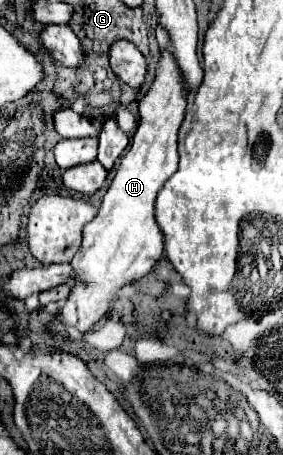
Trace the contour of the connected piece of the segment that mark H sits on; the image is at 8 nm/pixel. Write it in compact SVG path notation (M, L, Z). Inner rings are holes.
M165 49L165 51L161 51L155 81L153 81L151 89L147 91L147 95L139 101L141 119L139 119L139 127L133 137L133 145L127 151L127 155L121 159L121 165L115 171L115 177L103 197L103 205L101 205L97 217L85 225L81 249L77 251L77 255L71 261L73 269L77 271L77 285L73 285L71 297L63 305L61 315L49 325L51 335L69 337L67 331L73 331L73 329L81 331L81 333L89 331L103 315L109 313L117 291L121 287L125 287L127 283L133 283L135 279L141 279L145 273L149 273L151 267L155 265L155 261L163 255L163 233L161 233L157 219L155 219L155 199L157 199L157 193L163 187L163 183L177 171L177 163L179 163L177 131L181 127L187 101L189 101L189 91L183 83L183 73L181 73L173 53L169 49Z

